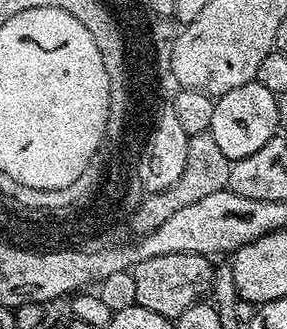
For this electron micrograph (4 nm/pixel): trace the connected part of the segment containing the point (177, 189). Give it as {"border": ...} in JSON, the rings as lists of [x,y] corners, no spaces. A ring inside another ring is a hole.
{"border":[[[211,133],[203,135],[189,135],[188,148],[186,149],[186,169],[182,169],[182,177],[174,181],[174,185],[165,191],[153,191],[145,194],[140,208],[132,215],[132,235],[139,237],[146,233],[152,233],[158,229],[158,225],[165,223],[178,209],[186,209],[186,205],[194,205],[194,201],[202,201],[202,197],[210,197],[210,193],[218,193],[228,186],[230,169],[232,164],[218,149]]]}

